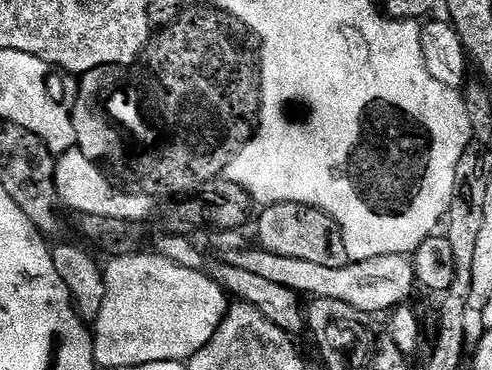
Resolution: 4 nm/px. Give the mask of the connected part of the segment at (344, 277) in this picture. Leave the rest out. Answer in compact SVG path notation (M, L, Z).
M260 249L245 250L230 250L227 261L239 269L247 269L259 277L264 277L267 281L275 281L275 285L283 285L297 292L298 296L344 301L347 305L355 305L355 309L374 317L380 316L380 311L392 312L408 300L405 298L412 293L413 287L415 288L413 260L409 255L371 257L367 261L351 261L342 267L327 269L327 265L299 261L299 257L279 257L275 253Z

